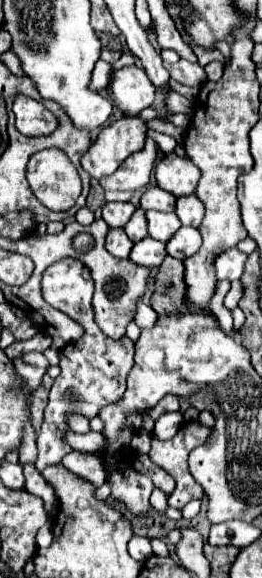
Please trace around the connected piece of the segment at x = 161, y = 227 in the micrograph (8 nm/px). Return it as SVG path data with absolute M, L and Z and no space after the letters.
M146 211L146 217L148 217L148 235L162 243L166 243L182 225L176 213Z

